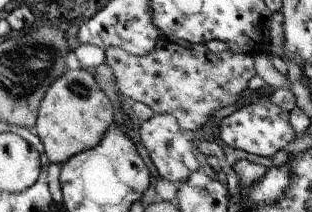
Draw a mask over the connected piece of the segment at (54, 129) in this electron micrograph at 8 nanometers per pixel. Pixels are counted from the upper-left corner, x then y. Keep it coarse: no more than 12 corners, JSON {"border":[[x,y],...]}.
{"border":[[68,68],[33,130],[50,163],[99,145],[113,103],[94,72]]}

